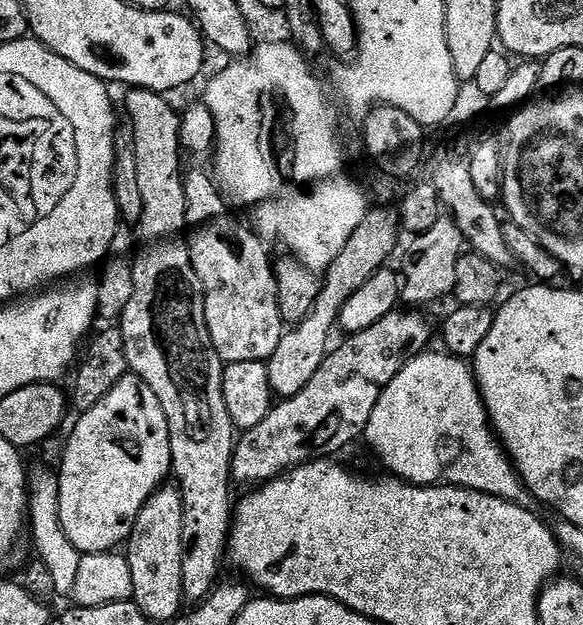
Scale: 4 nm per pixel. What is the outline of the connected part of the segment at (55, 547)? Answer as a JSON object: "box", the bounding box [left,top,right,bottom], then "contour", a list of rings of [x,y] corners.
{"box":[29,466,83,597],"contour":[[[50,466],[31,467],[29,471],[29,539],[35,542],[35,551],[38,562],[44,563],[49,569],[49,574],[53,580],[53,589],[56,596],[71,597],[73,596],[73,585],[77,585],[77,573],[83,560],[83,555],[73,545],[73,541],[69,541],[69,537],[65,537],[65,533],[61,529],[61,489],[59,488],[58,474]]]}

